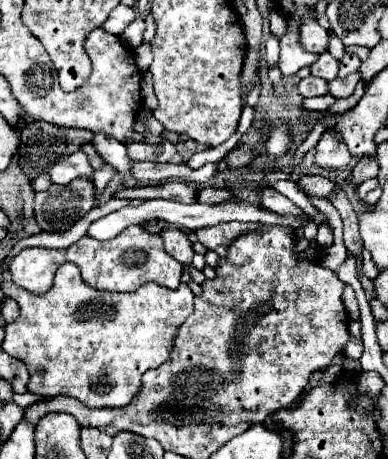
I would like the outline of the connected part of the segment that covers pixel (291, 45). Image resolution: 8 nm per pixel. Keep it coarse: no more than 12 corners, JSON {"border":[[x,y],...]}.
{"border":[[287,19],[279,67],[295,75],[319,55],[299,43],[299,21]]}

